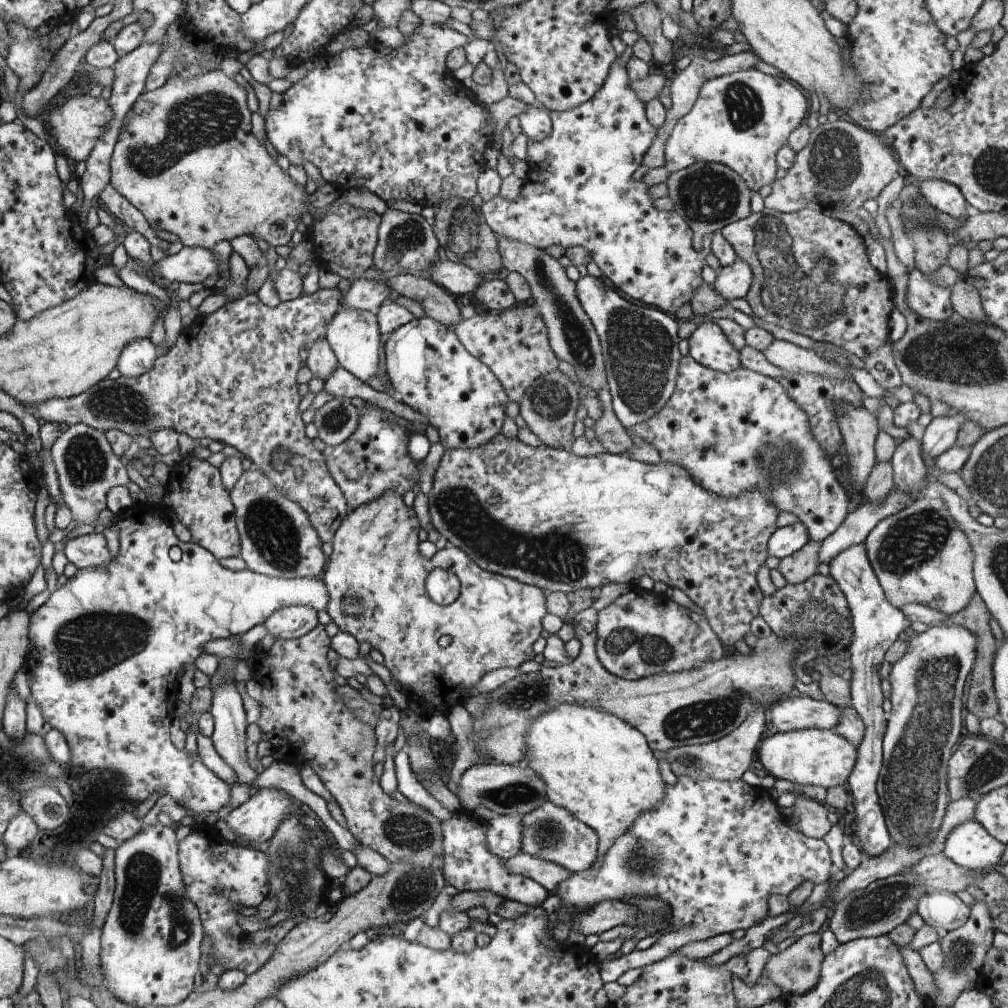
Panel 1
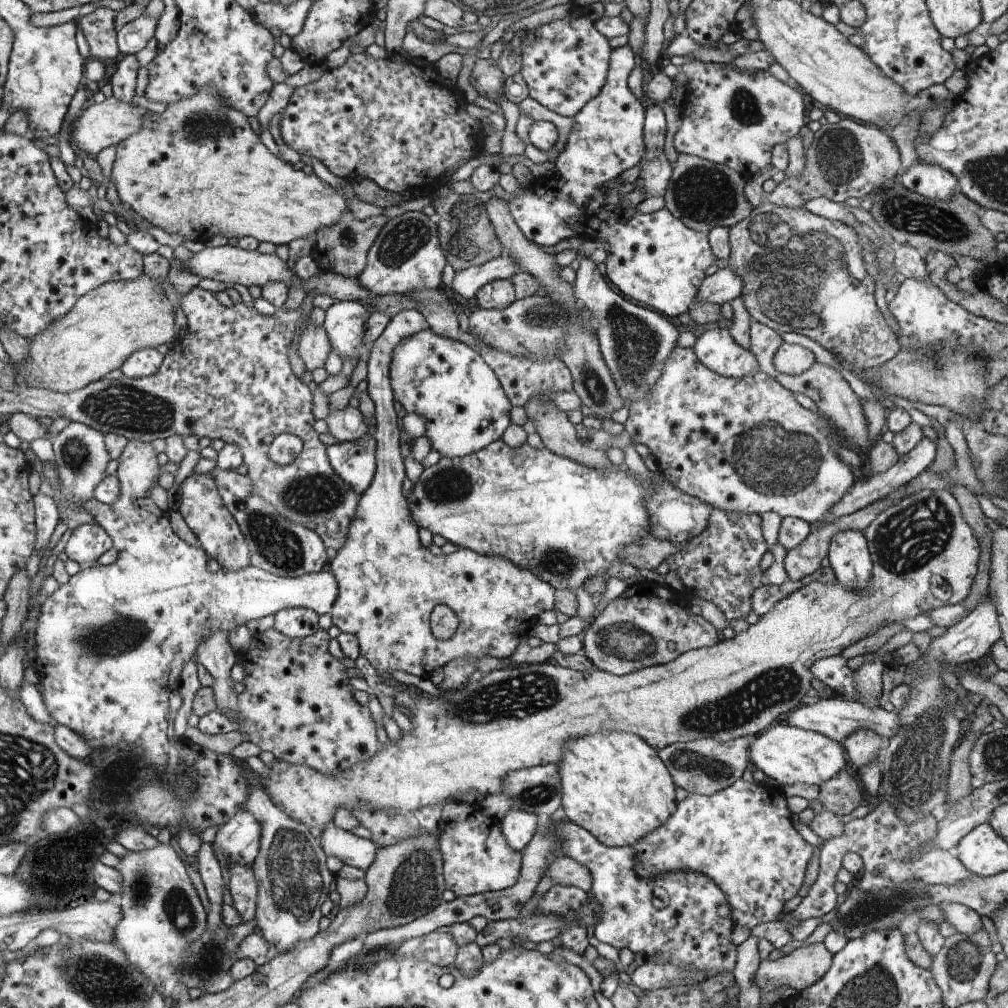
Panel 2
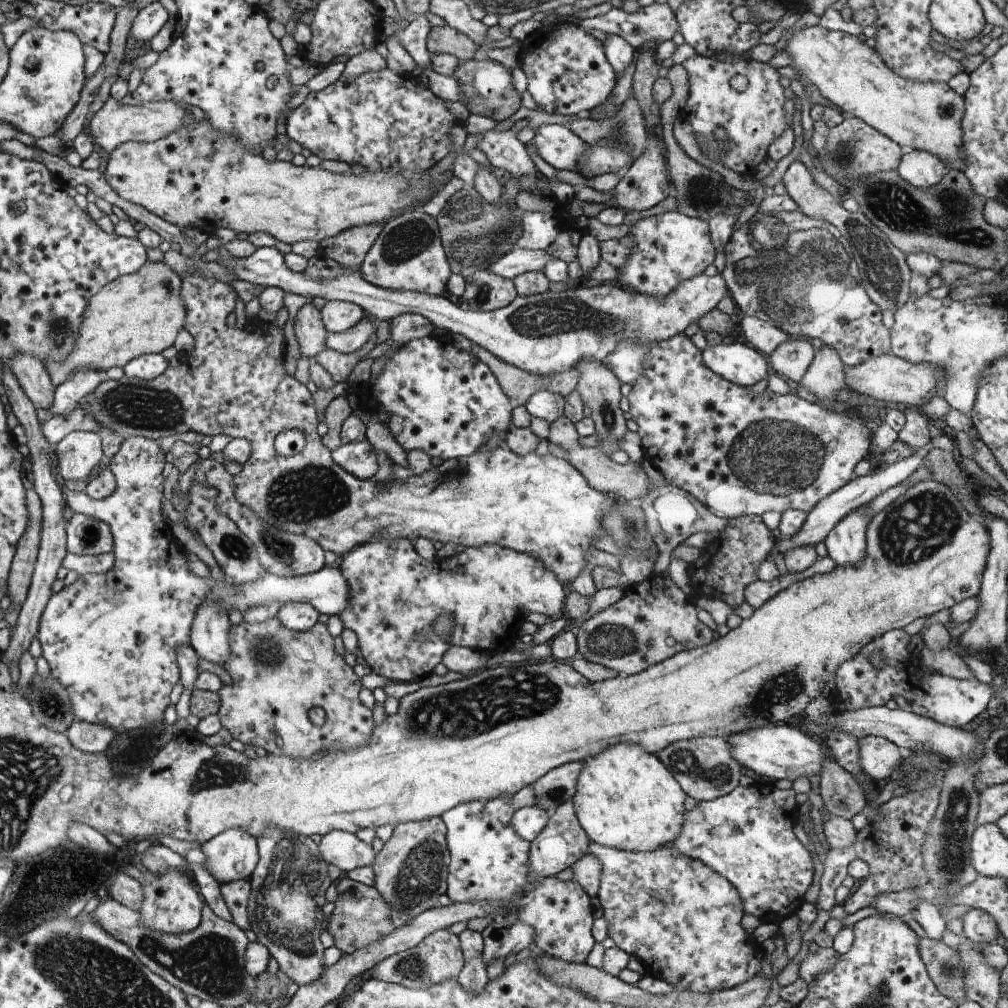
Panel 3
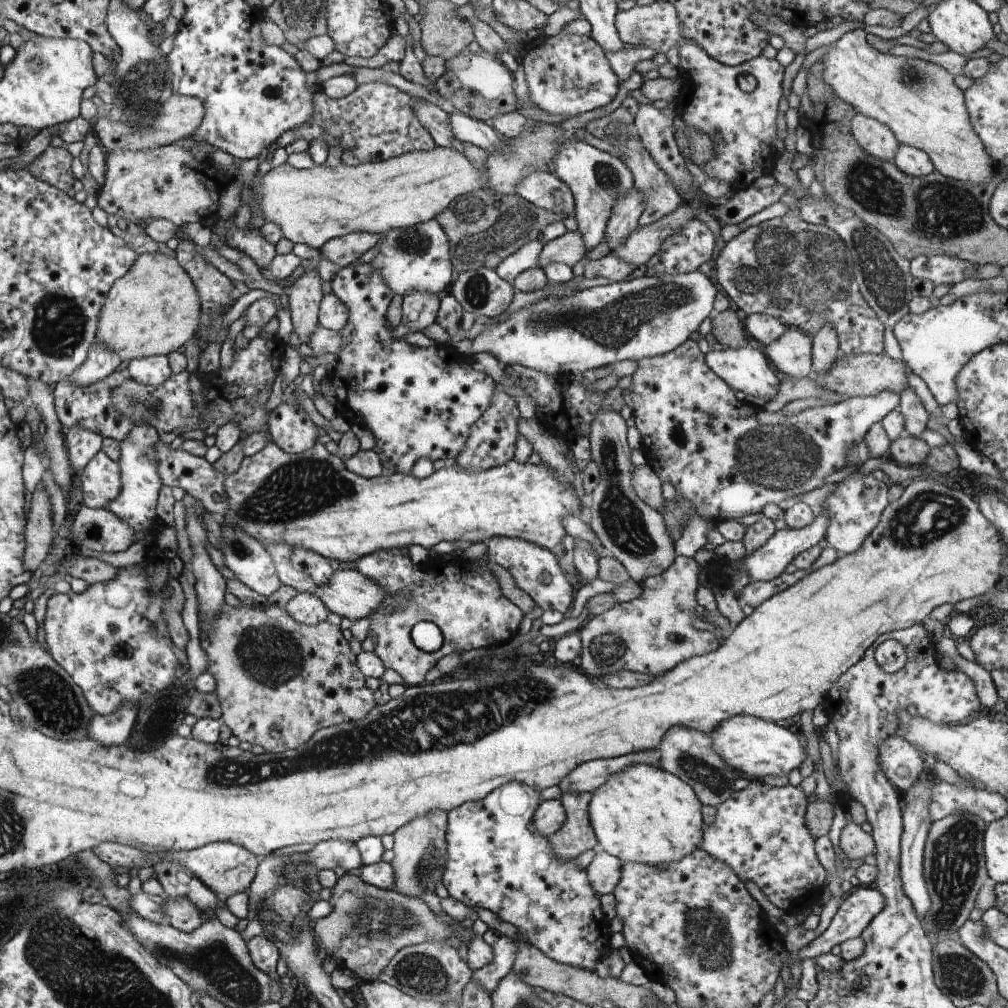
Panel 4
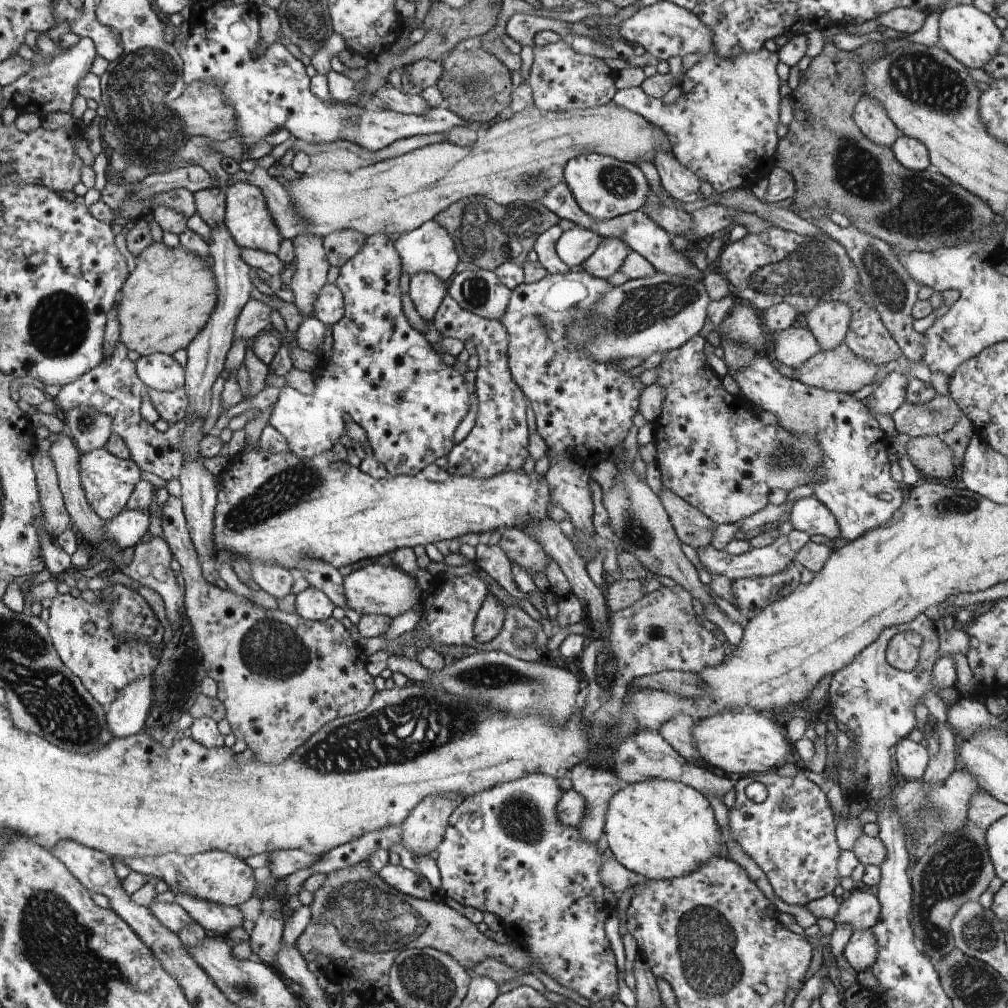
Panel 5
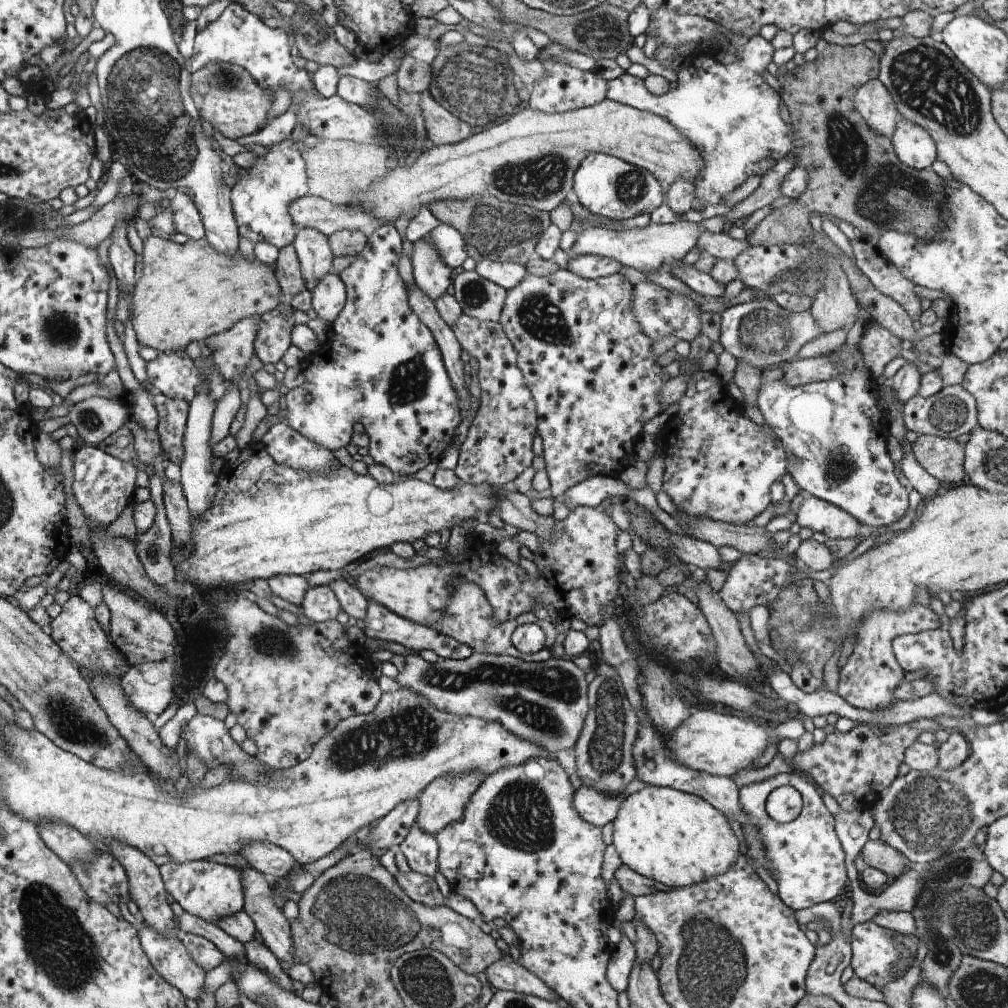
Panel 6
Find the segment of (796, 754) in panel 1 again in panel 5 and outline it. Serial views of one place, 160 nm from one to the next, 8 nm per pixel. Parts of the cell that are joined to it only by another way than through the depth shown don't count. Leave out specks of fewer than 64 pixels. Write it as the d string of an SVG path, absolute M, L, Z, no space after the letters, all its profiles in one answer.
M746 709L733 714L724 711L695 721L692 729L693 745L696 747L704 766L718 773L760 774L776 770L784 760L795 759L794 746L790 744L784 729L764 717L761 712Z

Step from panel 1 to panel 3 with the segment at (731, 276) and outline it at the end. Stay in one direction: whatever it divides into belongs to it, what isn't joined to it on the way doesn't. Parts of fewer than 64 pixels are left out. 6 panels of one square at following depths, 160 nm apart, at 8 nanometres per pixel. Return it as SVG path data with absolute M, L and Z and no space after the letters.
M275 246L258 247L253 254L241 259L233 257L223 247L218 248L218 251L221 255L219 263L233 270L240 280L246 280L246 282L251 282L252 284L260 284L260 286L278 287L283 291L300 294L306 298L321 296L328 301L341 300L356 303L361 305L365 312L369 312L380 321L390 321L401 313L418 313L430 320L436 328L444 329L451 334L462 334L474 345L482 347L490 354L496 356L496 358L537 375L553 373L559 375L575 370L576 366L584 359L596 359L602 362L606 356L616 350L618 343L621 341L629 341L635 344L636 347L646 347L653 343L670 340L673 336L684 333L684 330L692 322L697 323L701 316L708 314L712 309L716 309L718 302L729 292L721 274L707 276L704 273L700 273L698 276L681 280L669 295L661 299L654 295L636 292L632 289L623 289L618 287L616 283L602 283L599 286L592 286L592 288L577 287L560 292L548 290L537 295L525 297L518 295L509 305L493 311L477 311L470 308L464 311L460 304L442 296L417 293L416 291L393 291L377 287L366 282L361 277L360 270L351 275L337 276L336 278L323 281L310 278L304 273L292 272L285 263L285 255Z

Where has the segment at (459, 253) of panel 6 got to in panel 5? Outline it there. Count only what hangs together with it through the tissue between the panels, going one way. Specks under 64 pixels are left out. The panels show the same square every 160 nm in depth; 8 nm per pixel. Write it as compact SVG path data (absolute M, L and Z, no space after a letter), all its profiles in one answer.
M434 219L422 223L393 243L400 255L402 268L405 268L410 277L418 271L430 271L445 282L454 274L456 265L461 260L450 233Z

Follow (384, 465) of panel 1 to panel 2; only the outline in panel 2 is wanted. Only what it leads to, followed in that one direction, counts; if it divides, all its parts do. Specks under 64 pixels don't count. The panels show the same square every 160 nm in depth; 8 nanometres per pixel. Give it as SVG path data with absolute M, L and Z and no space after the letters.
M374 435L327 445L327 452L335 472L357 493L368 490L376 474L377 439Z

